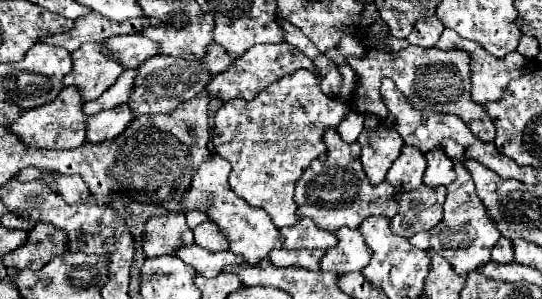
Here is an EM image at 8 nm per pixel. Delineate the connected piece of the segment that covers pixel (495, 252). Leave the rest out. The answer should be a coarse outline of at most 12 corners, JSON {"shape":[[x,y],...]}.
{"shape":[[500,237],[492,249],[492,261],[514,261],[510,239]]}

